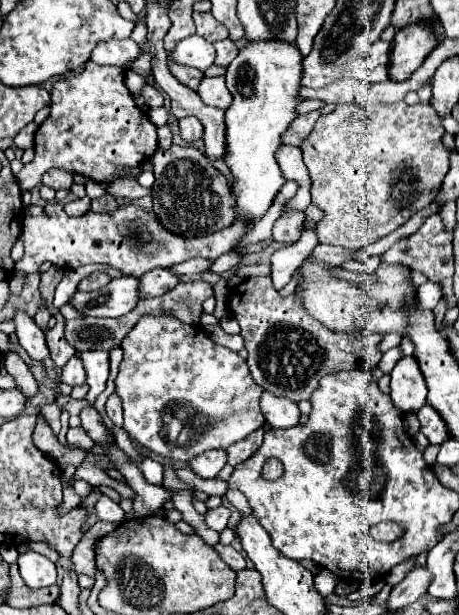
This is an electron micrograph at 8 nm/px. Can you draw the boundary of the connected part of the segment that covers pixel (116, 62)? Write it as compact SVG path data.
M110 40L110 42L100 42L94 52L92 52L92 62L100 66L118 66L124 70L132 70L134 62L138 60L140 48L134 40Z

